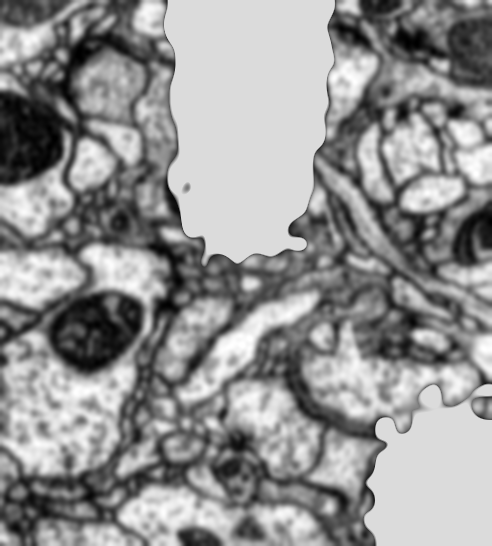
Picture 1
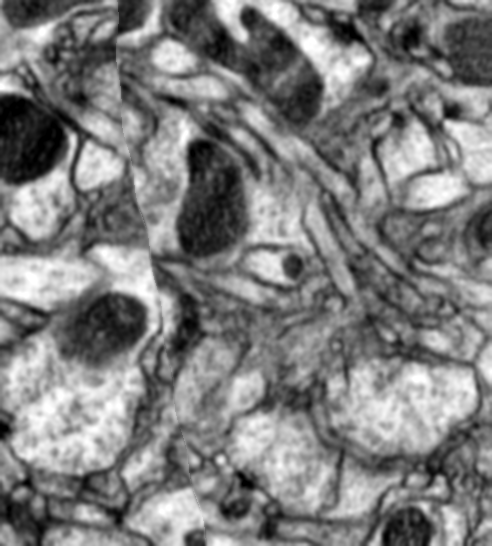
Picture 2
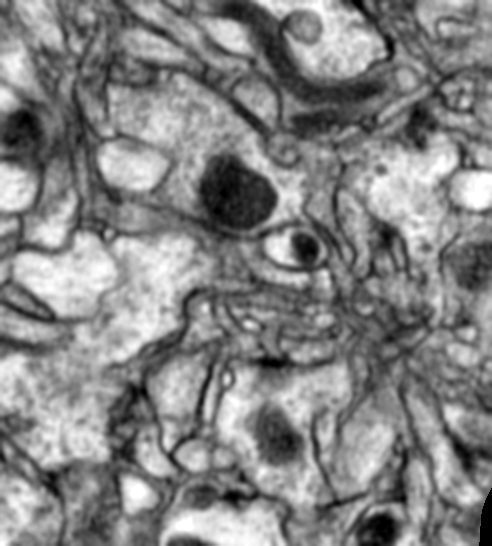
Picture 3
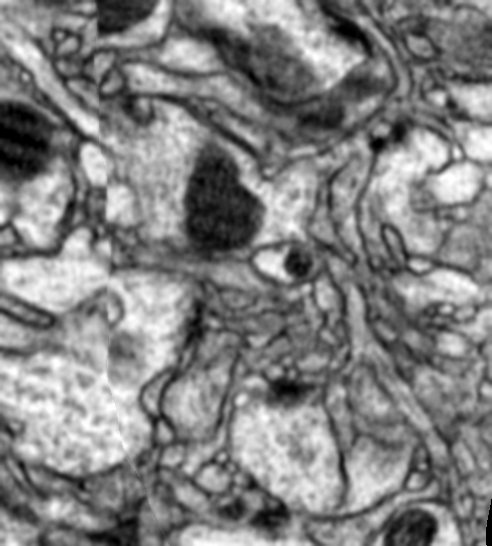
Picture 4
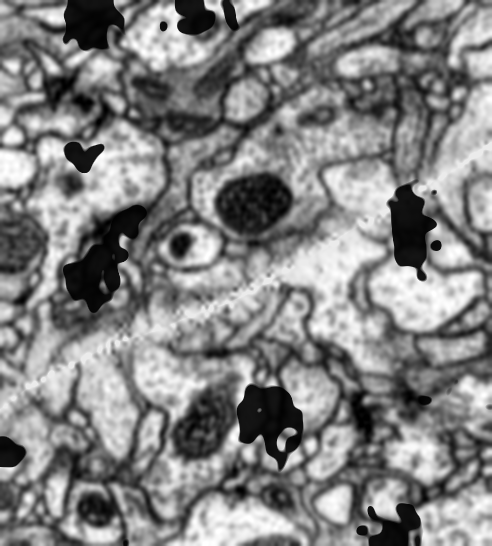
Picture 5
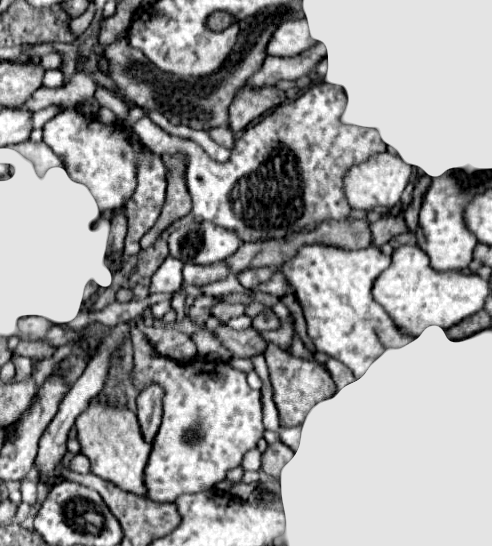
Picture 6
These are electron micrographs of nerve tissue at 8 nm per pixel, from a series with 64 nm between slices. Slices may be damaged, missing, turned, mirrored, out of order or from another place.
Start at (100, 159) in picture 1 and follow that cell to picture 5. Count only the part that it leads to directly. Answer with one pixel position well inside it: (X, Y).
(363, 186)

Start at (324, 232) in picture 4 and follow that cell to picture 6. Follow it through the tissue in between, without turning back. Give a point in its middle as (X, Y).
(178, 204)

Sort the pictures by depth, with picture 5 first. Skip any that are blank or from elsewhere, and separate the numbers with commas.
5, 3, 6, 4, 2, 1

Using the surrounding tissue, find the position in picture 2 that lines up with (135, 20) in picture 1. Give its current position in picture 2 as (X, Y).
(145, 59)

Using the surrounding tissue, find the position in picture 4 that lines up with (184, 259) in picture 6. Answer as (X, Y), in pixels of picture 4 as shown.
(310, 277)

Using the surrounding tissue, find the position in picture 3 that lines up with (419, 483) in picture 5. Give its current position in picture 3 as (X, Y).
(57, 468)

